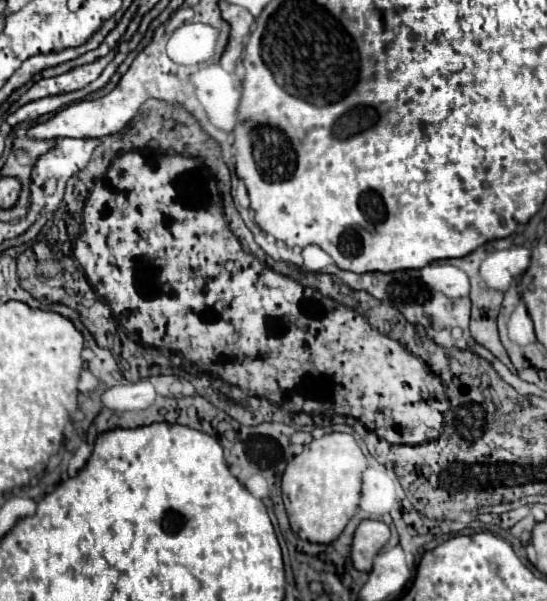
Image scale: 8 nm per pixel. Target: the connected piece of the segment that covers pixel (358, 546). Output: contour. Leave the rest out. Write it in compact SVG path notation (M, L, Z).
M364 519L356 527L354 539L352 539L352 551L350 559L358 571L370 571L374 555L386 545L390 539L388 525L374 519Z

